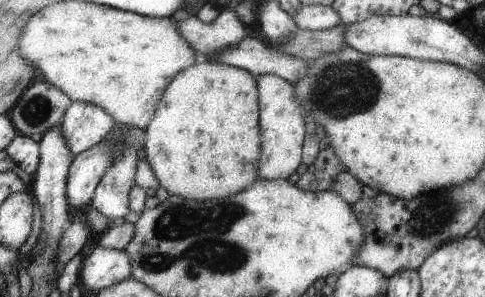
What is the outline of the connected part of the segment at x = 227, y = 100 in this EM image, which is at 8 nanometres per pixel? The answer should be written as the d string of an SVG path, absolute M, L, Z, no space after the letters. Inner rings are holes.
M201 60L175 77L145 131L145 158L160 186L170 194L191 200L223 199L247 189L258 178L261 130L257 78L252 73L215 60Z

